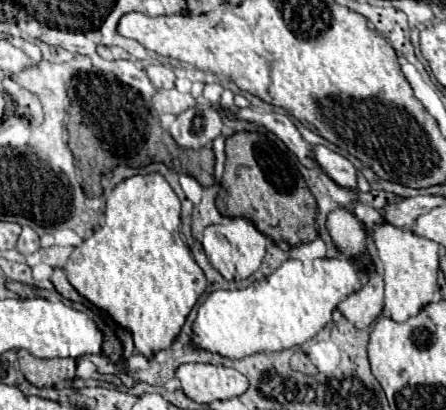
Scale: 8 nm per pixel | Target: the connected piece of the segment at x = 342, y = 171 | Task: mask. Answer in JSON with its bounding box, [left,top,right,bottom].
[315,145,357,189]

